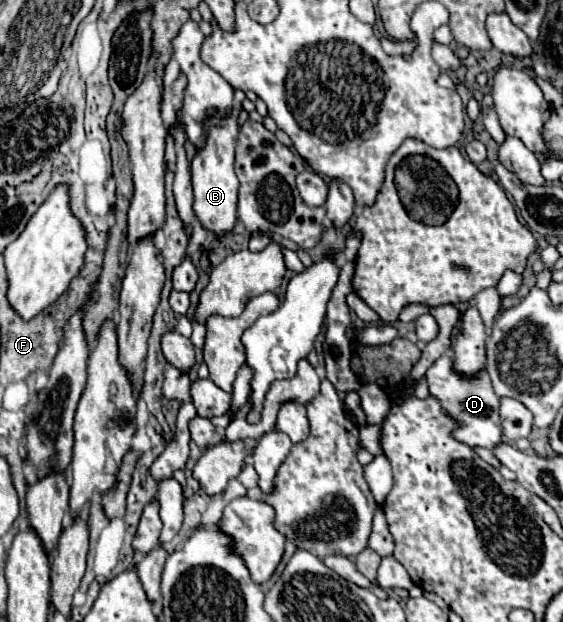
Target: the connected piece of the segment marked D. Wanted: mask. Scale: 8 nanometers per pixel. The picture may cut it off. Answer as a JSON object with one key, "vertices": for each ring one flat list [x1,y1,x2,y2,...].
{"vertices":[[443,355,429,367,427,383,431,395,437,397,443,409,459,421,459,427,453,433,457,441,467,443,469,447,485,447,485,449,495,449,503,441,501,419,499,419,499,397,493,393,487,371,481,371,477,377,461,377,459,373,453,373,451,355]]}

